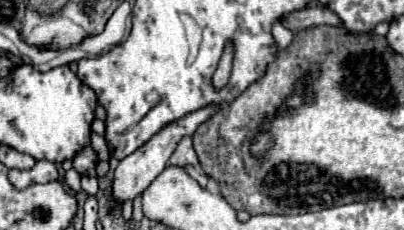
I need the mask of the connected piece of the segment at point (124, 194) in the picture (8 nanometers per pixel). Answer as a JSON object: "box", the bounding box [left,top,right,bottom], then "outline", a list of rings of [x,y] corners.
{"box":[112,103,218,203],"outline":[[[214,103],[214,105],[206,105],[206,107],[202,107],[202,109],[196,109],[194,113],[188,113],[188,115],[184,115],[184,117],[180,117],[178,121],[168,123],[162,131],[158,131],[158,133],[156,133],[150,141],[146,141],[140,149],[136,149],[136,151],[130,153],[128,157],[124,157],[124,159],[118,163],[116,171],[114,171],[112,197],[114,197],[116,201],[120,201],[120,203],[138,197],[138,195],[166,169],[168,159],[170,159],[170,155],[174,153],[178,141],[180,141],[184,135],[192,135],[192,133],[198,129],[198,125],[204,123],[216,109],[218,109],[216,103]]]}

